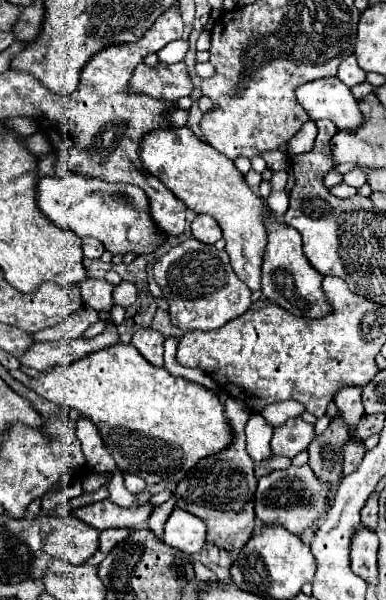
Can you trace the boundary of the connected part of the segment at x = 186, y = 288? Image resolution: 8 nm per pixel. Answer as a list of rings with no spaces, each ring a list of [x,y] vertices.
[[[185,240],[155,258],[150,265],[150,275],[149,291],[154,297],[167,300],[169,320],[183,332],[217,330],[251,306],[251,290],[235,276],[227,252],[199,240]]]

